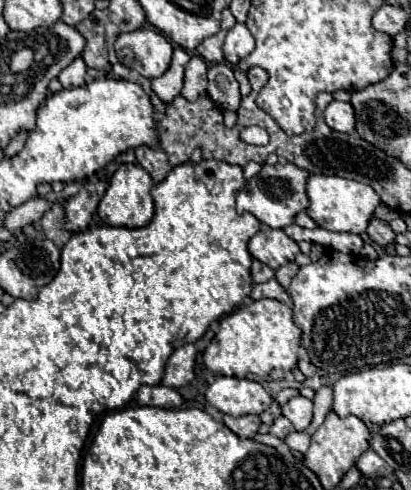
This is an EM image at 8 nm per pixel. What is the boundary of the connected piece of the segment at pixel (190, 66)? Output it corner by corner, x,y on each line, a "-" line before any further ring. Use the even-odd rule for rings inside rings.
192,56
190,62
186,64
184,72
184,88
182,88
182,98
188,102
198,100
200,96
206,94
208,88
208,64
200,56

